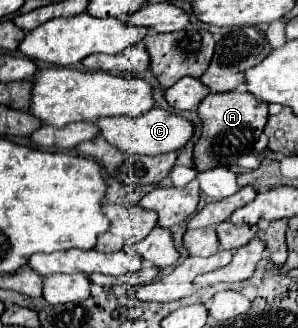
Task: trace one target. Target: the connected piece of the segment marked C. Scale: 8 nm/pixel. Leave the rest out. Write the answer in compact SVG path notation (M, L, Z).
M154 107L152 111L140 117L104 117L98 119L96 125L100 129L100 135L108 139L110 145L118 147L124 153L136 153L136 155L162 155L162 153L178 151L194 135L194 125L188 119L160 107Z

